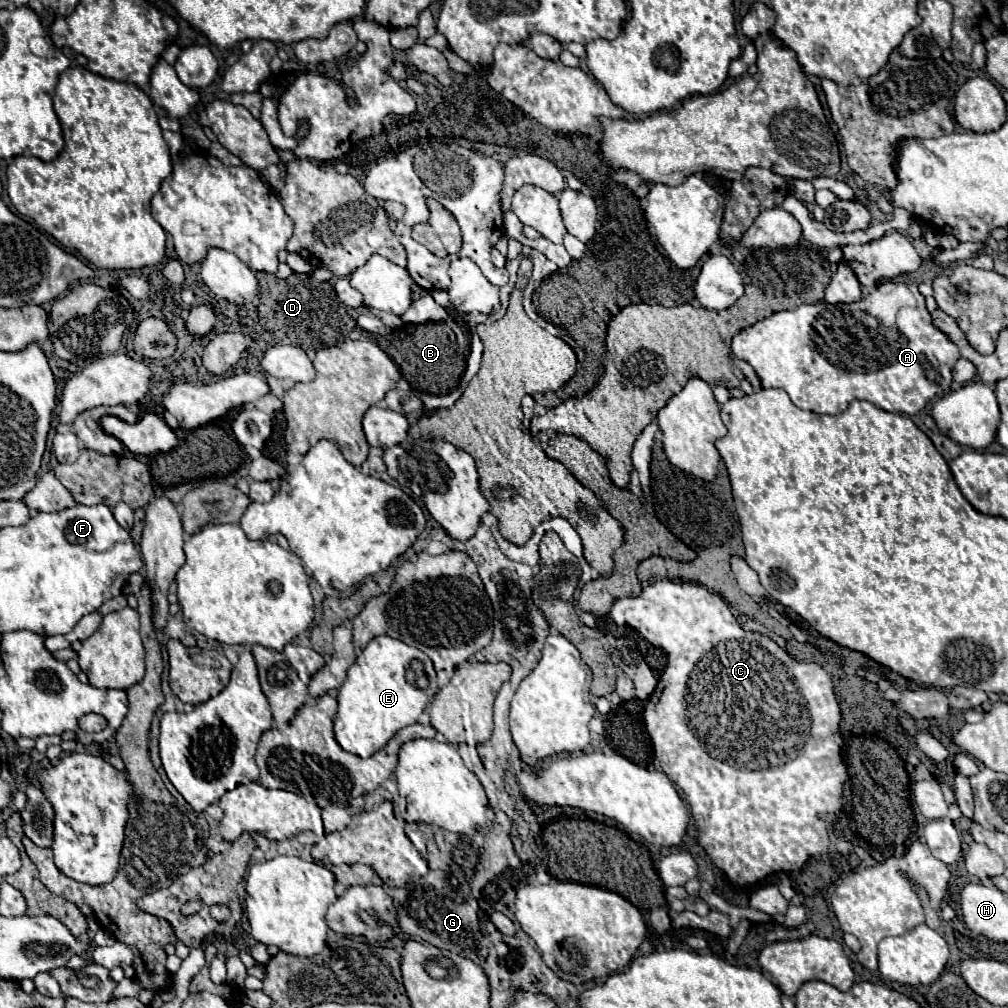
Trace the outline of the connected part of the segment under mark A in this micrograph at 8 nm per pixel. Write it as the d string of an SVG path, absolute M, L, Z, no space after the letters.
M909 287L909 291L915 295L915 307L899 309L893 323L875 317L867 299L849 305L799 305L793 311L773 313L733 337L733 355L755 369L762 388L785 389L797 407L819 415L837 415L847 409L851 399L871 401L889 413L915 415L927 401L951 391L951 369L959 359L959 349L945 333L935 329L923 295L915 287Z

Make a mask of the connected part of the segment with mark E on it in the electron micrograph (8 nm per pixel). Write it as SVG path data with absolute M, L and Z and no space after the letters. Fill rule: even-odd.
M381 635L369 641L359 653L357 661L349 667L345 683L339 687L337 703L339 711L335 717L335 739L337 743L363 759L377 753L397 731L417 723L427 703L437 693L437 675L431 659L405 645L399 639Z

